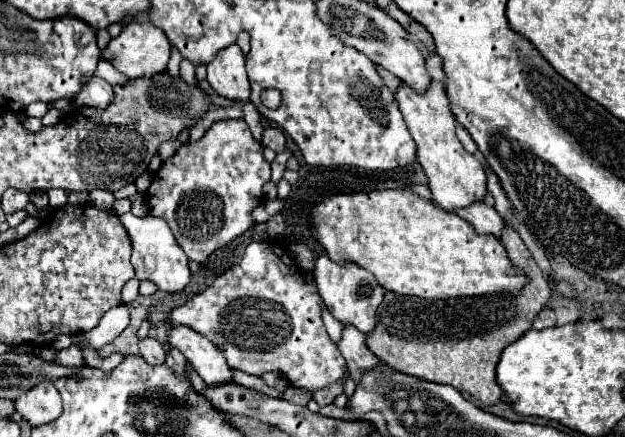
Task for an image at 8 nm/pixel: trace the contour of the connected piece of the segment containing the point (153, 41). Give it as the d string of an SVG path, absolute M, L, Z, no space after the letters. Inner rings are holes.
M132 21L128 23L122 33L112 39L104 51L104 59L110 61L120 73L124 73L130 79L140 79L140 77L154 77L156 73L166 71L168 59L170 59L170 41L164 35L162 29L152 25L150 21Z

